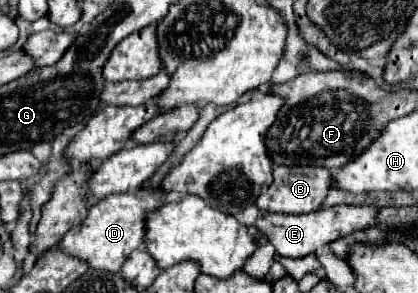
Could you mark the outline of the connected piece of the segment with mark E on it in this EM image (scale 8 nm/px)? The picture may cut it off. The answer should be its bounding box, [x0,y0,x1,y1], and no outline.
[254,206,378,258]

